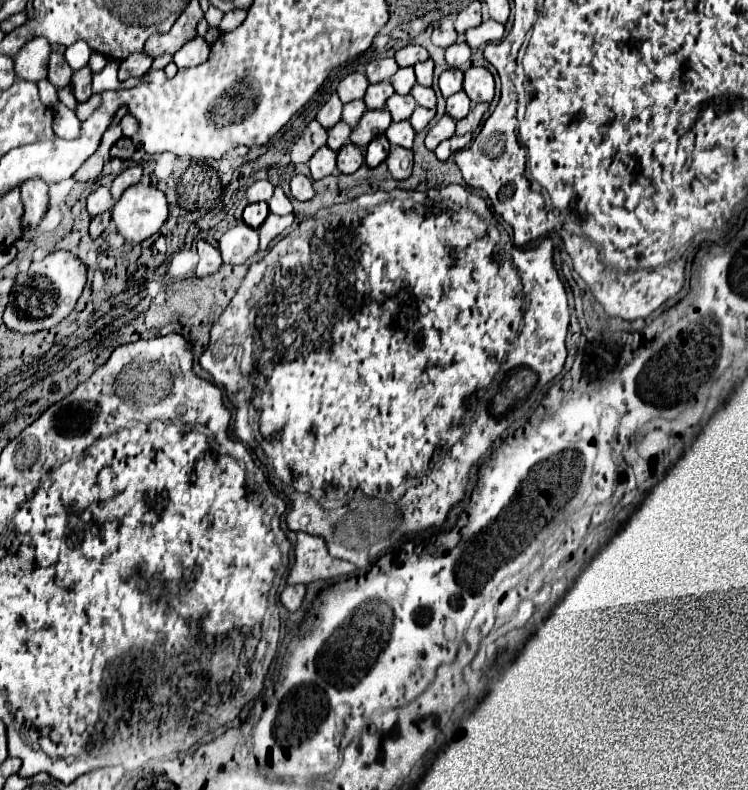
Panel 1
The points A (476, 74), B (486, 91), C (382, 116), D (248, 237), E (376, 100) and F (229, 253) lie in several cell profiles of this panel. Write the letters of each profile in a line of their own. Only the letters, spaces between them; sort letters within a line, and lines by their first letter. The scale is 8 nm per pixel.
A B
C
D F
E

